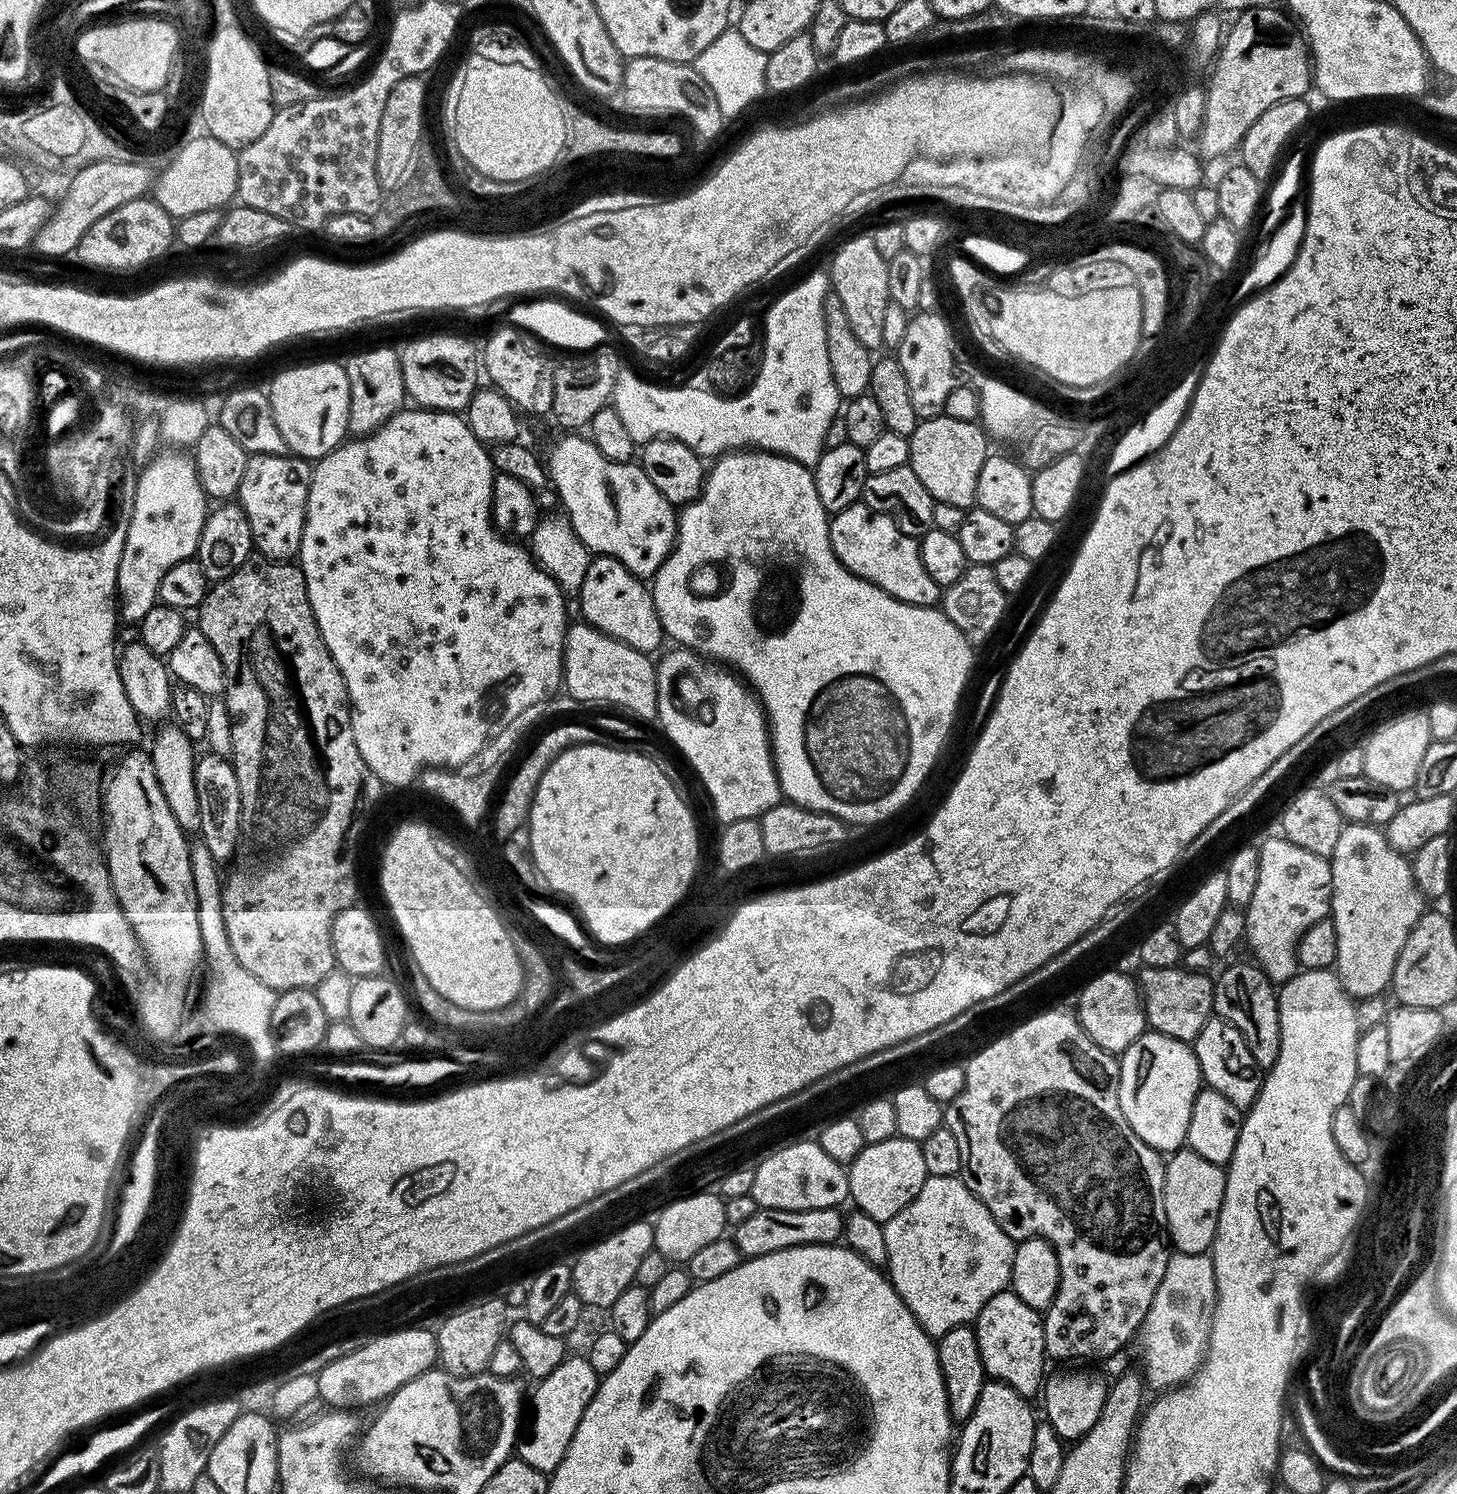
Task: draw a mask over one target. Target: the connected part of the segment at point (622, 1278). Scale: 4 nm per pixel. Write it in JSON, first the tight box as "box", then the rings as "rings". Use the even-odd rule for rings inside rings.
{"box":[571,1220,653,1310],"rings":[[[636,1220],[633,1224],[610,1233],[605,1240],[590,1245],[576,1261],[571,1261],[572,1291],[585,1306],[589,1309],[607,1310],[618,1299],[618,1294],[630,1287],[638,1274],[642,1258],[653,1251],[652,1229],[653,1225],[649,1221],[647,1224],[644,1220]]]}

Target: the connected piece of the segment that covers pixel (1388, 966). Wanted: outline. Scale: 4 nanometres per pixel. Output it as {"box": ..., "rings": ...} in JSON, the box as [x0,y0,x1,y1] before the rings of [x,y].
{"box":[1330,822,1421,996],"rings":[[[1348,822],[1342,834],[1338,834],[1338,846],[1334,846],[1330,863],[1330,919],[1338,940],[1334,971],[1349,996],[1381,995],[1383,988],[1389,987],[1410,922],[1421,911],[1419,902],[1411,900],[1414,883],[1409,857],[1391,848],[1387,835],[1379,827]]]}

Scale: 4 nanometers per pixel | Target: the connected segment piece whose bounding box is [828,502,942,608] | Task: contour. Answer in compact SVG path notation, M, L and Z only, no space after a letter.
M863 502L852 504L846 510L835 513L828 521L828 529L830 530L830 546L834 546L834 554L838 554L838 558L842 562L842 566L846 566L846 570L850 570L856 576L861 576L863 580L869 580L874 586L878 586L886 594L890 594L895 600L901 600L907 604L913 604L919 608L936 608L942 600L942 589L938 582L934 582L934 578L930 578L930 574L926 574L926 566L922 566L922 554L920 553L920 541L915 536L907 536L902 534L902 530L892 519L881 512L872 512L870 506L866 506Z

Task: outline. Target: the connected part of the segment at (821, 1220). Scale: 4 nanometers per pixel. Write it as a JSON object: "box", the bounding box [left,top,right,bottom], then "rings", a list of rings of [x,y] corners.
{"box":[734,1207,845,1260],"rings":[[[757,1207],[746,1222],[735,1225],[734,1239],[741,1257],[753,1260],[778,1250],[790,1250],[811,1244],[834,1244],[844,1235],[845,1213],[840,1208],[822,1210],[774,1210]]]}

